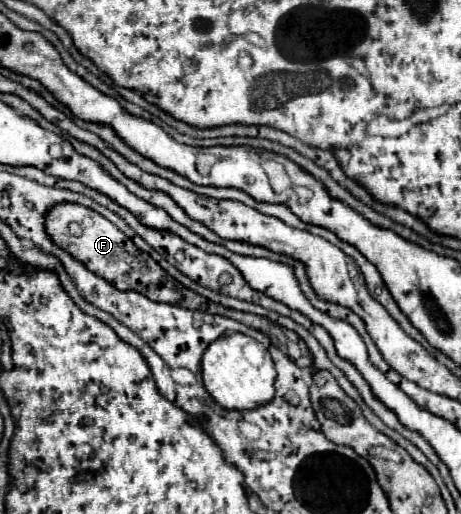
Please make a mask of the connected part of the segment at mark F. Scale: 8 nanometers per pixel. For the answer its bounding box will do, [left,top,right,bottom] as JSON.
[47,203,177,303]

